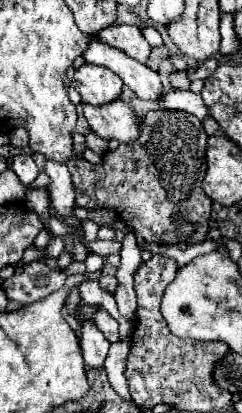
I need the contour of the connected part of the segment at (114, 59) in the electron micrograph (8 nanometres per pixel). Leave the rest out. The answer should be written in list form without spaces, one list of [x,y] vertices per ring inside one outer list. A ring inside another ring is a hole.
[[[92,40],[88,52],[84,52],[86,62],[110,68],[114,74],[122,78],[122,82],[142,100],[160,100],[162,98],[162,80],[160,74],[150,70],[148,66],[124,56],[124,52],[116,48],[108,48],[100,40]]]

